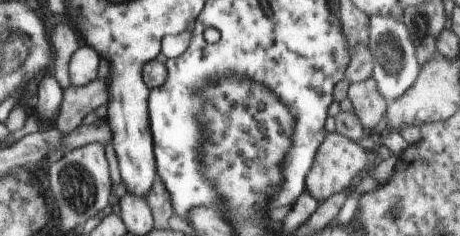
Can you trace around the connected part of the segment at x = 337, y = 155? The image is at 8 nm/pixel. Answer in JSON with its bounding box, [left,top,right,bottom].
[307,132,367,203]

